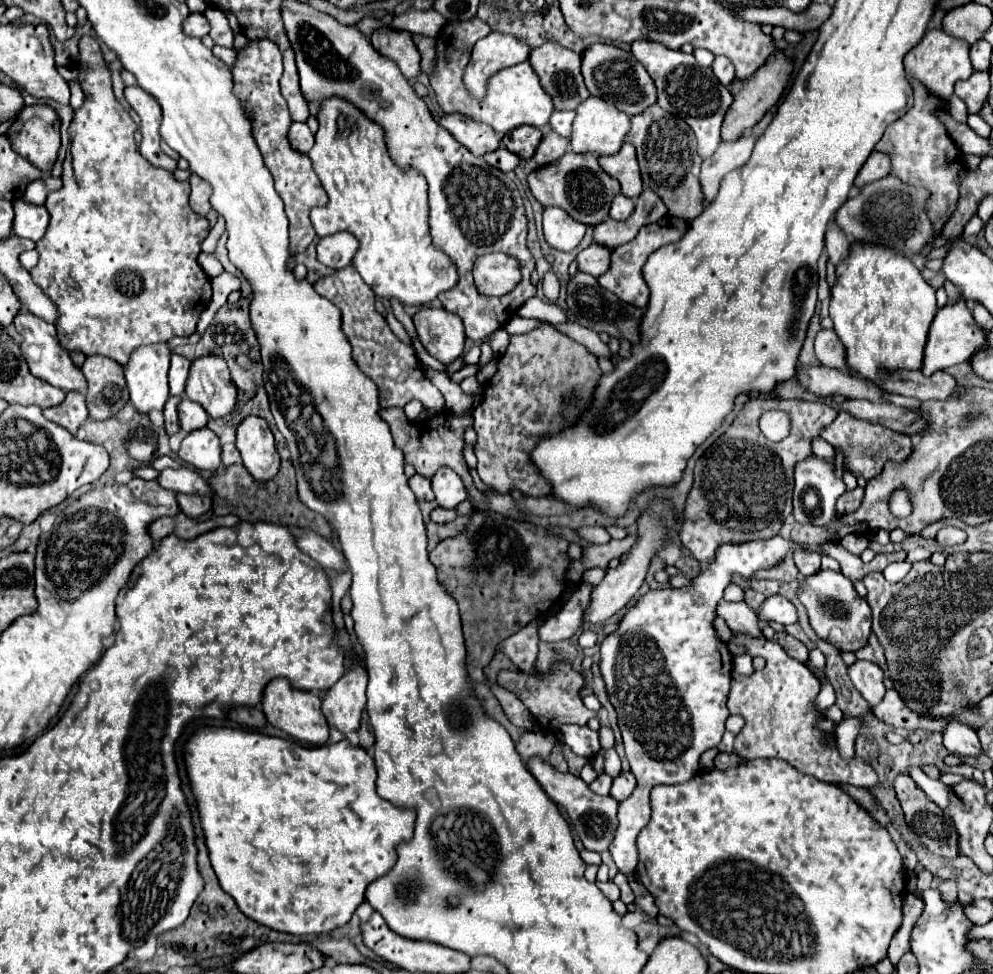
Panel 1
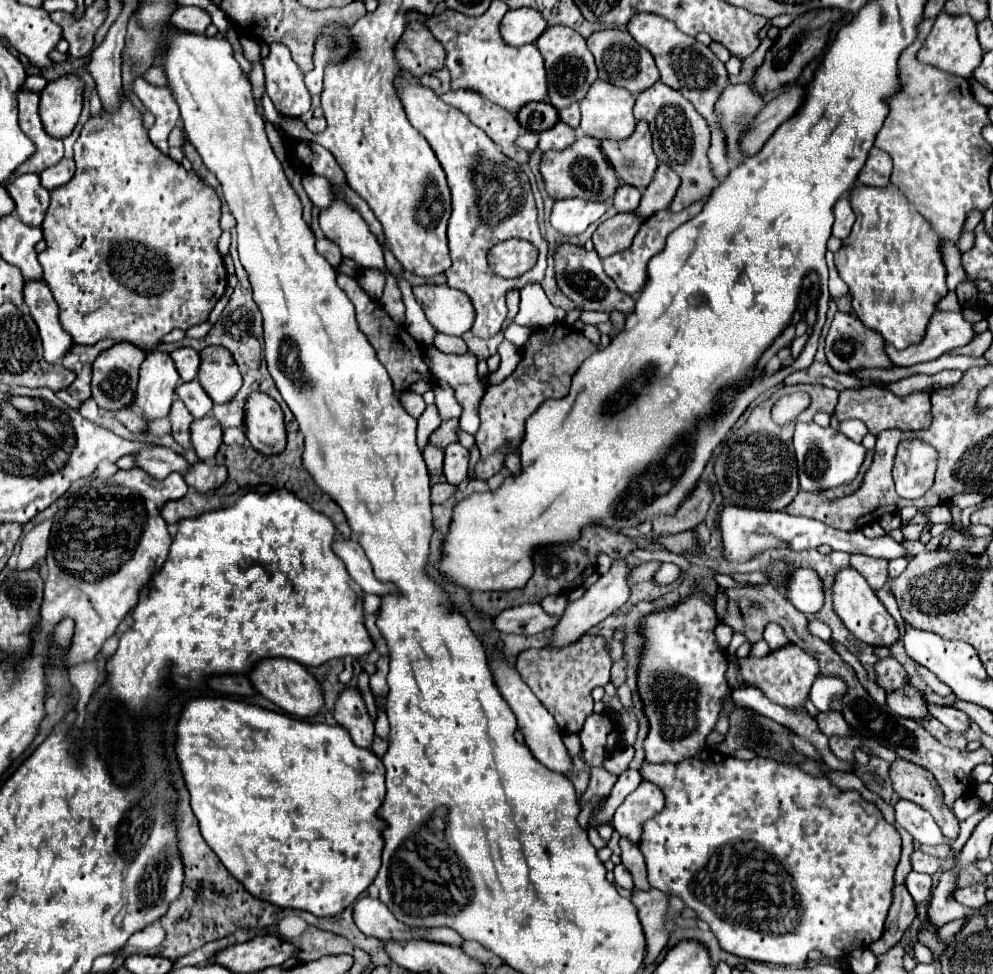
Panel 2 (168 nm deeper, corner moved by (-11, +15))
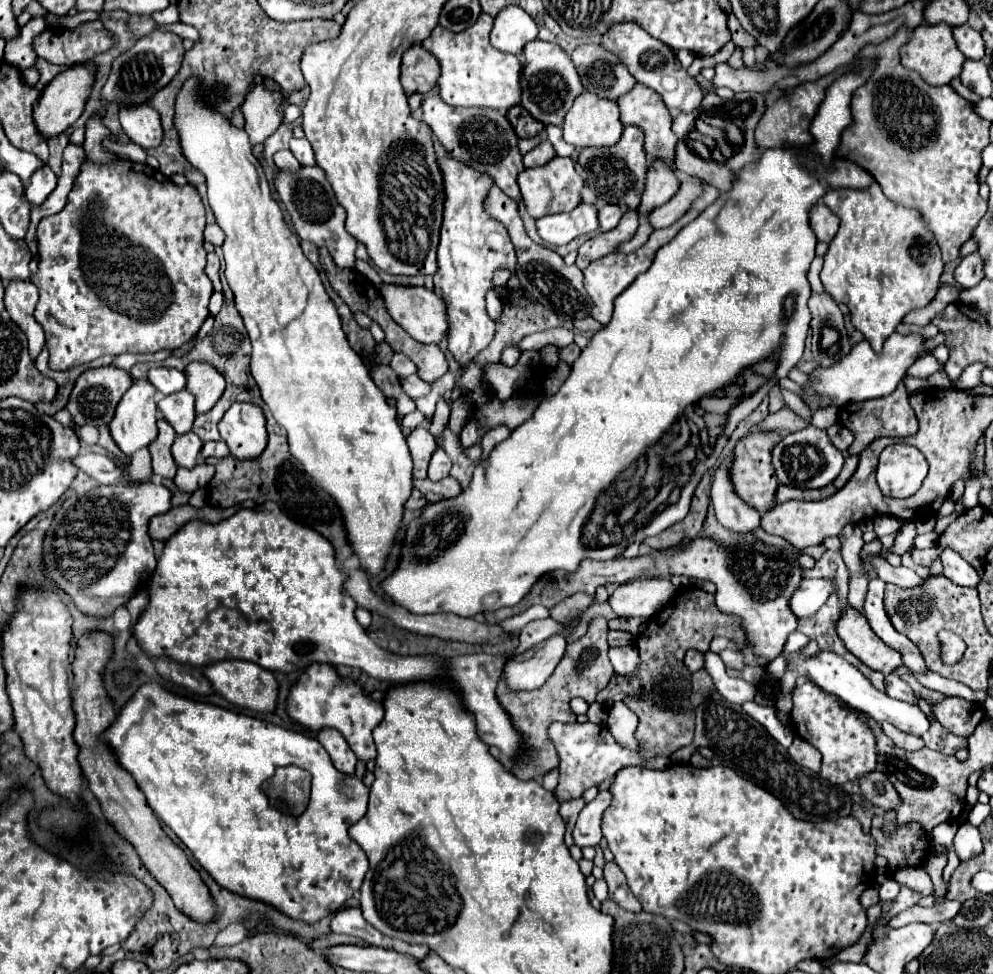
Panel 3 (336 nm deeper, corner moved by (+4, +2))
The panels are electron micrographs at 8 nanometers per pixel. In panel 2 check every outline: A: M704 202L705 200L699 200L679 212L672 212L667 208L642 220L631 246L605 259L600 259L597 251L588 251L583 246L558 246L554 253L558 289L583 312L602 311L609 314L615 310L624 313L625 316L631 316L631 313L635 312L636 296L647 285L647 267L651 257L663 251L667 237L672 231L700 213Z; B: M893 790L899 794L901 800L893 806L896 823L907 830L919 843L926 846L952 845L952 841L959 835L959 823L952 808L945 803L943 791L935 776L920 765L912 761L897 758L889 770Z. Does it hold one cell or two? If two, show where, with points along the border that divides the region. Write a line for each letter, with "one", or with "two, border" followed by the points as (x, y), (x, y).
A: two, border (602, 259), (602, 268), (614, 283), (634, 298)
B: two, border (901, 799), (905, 798), (921, 806), (932, 817), (940, 832), (952, 840)

